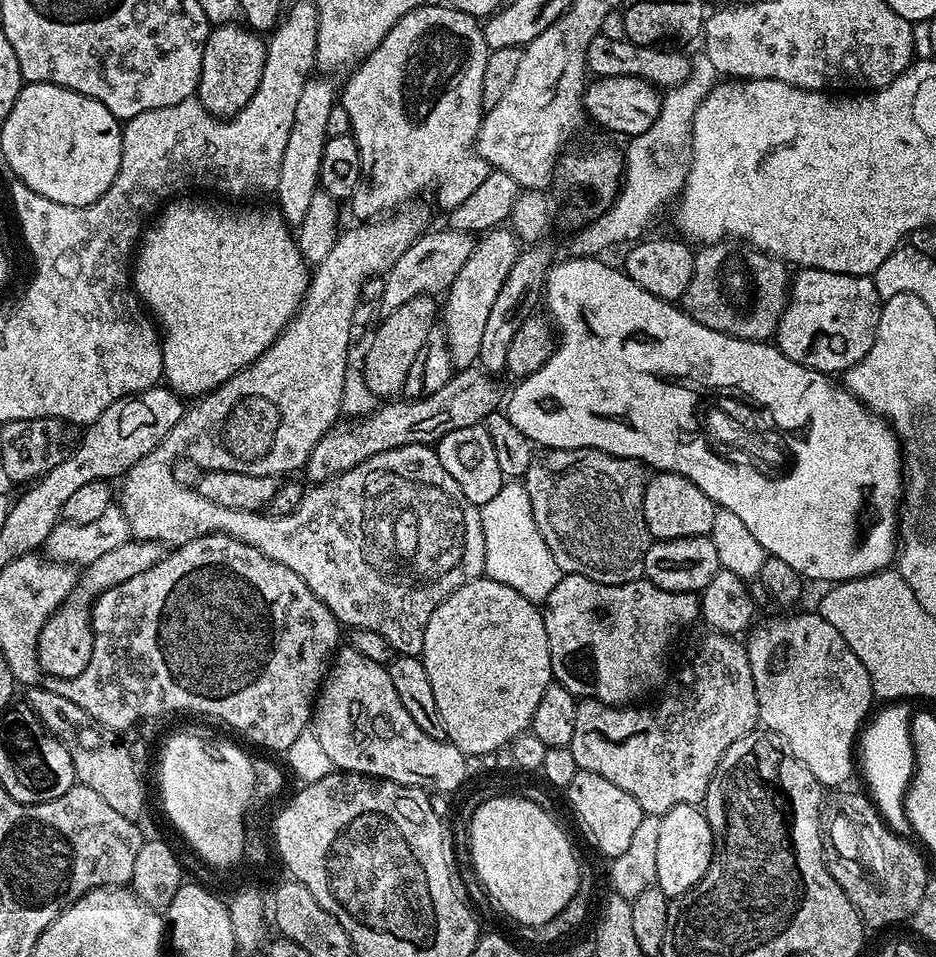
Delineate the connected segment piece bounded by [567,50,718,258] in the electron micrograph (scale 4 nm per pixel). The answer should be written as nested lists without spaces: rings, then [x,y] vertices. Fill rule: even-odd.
[[[703,50],[697,51],[697,56],[693,55],[691,62],[690,74],[686,74],[683,82],[663,93],[660,113],[654,126],[627,141],[628,152],[626,148],[623,153],[624,179],[620,193],[607,212],[577,231],[581,232],[568,244],[569,257],[596,258],[604,254],[600,252],[623,240],[639,241],[647,233],[644,231],[651,226],[652,219],[679,197],[688,177],[688,165],[692,163],[692,119],[708,91],[718,83],[714,62],[710,62]]]

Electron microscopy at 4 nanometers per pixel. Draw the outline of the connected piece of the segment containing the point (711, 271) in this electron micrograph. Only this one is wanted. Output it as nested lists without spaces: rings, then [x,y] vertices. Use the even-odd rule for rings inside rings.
[[[735,238],[719,240],[717,244],[705,244],[699,250],[701,252],[695,253],[696,261],[690,286],[686,286],[682,297],[682,307],[688,316],[702,326],[710,326],[710,330],[725,332],[726,335],[739,340],[764,342],[775,337],[778,322],[782,318],[785,306],[788,305],[789,265]]]

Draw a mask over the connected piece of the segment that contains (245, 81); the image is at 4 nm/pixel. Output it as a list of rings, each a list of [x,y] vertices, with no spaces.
[[[236,22],[215,25],[209,31],[202,50],[202,74],[198,89],[200,105],[211,116],[237,116],[246,102],[254,98],[262,82],[265,51],[265,41],[253,29]]]

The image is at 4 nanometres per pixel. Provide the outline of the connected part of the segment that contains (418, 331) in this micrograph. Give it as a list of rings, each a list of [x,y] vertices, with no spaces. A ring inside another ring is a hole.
[[[416,296],[410,302],[398,306],[398,310],[387,313],[383,317],[384,321],[377,326],[362,366],[366,386],[377,398],[392,398],[403,393],[406,374],[410,374],[410,366],[414,363],[418,350],[422,350],[426,334],[437,327],[438,304],[434,301],[432,296]]]

